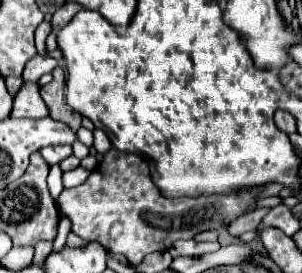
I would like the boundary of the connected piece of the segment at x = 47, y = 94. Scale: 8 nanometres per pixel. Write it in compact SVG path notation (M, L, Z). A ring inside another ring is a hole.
M62 67L54 69L54 81L44 85L40 89L40 95L50 111L50 117L56 119L56 121L62 121L66 123L74 133L80 129L80 115L78 113L72 113L68 107L66 107L66 101L64 101L64 71Z

